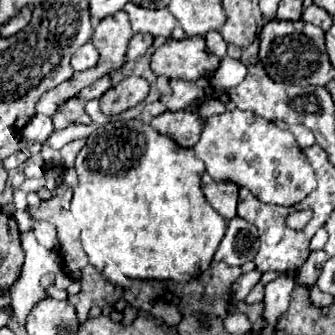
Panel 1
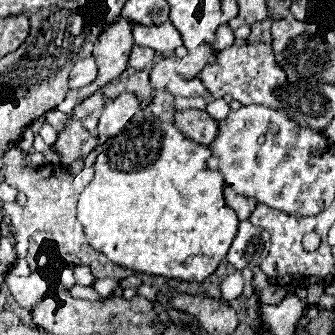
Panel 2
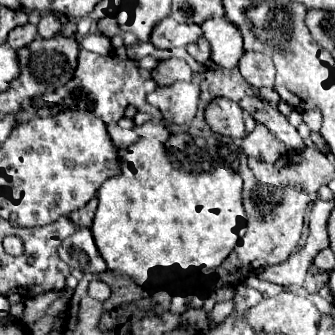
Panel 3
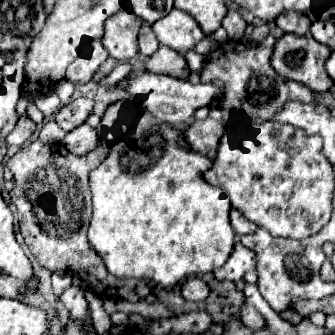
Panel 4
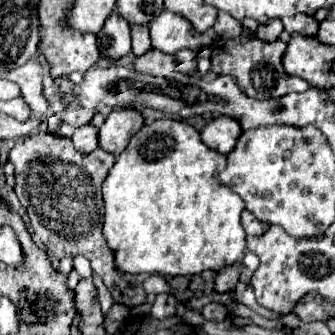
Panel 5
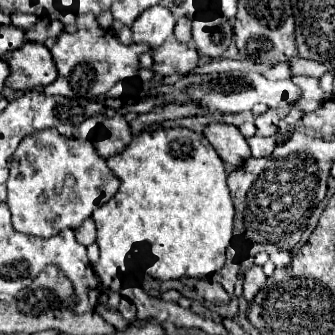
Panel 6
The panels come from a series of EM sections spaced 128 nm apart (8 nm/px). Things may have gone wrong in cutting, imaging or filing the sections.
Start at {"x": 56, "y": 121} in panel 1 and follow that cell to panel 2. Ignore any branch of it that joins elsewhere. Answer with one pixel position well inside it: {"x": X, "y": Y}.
{"x": 73, "y": 140}

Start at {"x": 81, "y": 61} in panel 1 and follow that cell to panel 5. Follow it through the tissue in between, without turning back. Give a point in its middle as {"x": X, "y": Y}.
{"x": 66, "y": 52}

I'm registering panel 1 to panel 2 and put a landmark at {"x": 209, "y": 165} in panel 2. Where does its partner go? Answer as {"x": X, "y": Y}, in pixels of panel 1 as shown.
{"x": 195, "y": 166}

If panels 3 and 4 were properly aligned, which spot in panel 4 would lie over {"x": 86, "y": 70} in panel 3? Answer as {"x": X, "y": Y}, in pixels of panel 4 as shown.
{"x": 259, "y": 65}

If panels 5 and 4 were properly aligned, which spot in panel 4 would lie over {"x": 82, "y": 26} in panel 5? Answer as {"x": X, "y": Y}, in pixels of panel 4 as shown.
{"x": 90, "y": 23}

